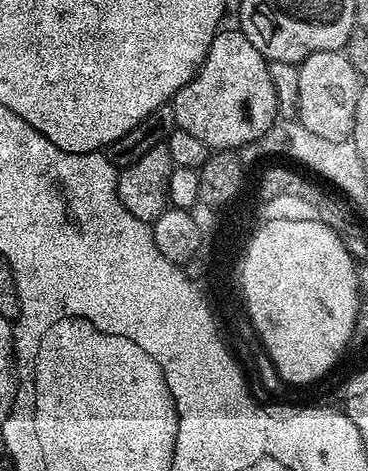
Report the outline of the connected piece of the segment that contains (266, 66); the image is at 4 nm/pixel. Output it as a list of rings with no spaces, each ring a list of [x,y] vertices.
[[[219,30],[202,66],[172,100],[174,122],[214,151],[234,151],[256,141],[278,119],[270,63],[241,30]]]

